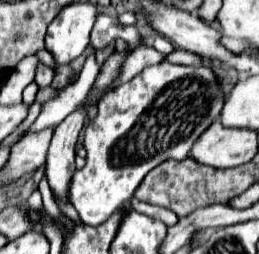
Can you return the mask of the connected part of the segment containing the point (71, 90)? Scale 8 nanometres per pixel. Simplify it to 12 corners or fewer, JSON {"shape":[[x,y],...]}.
{"shape":[[86,57],[76,83],[58,87],[56,97],[28,131],[56,127],[86,99],[100,67]]}

